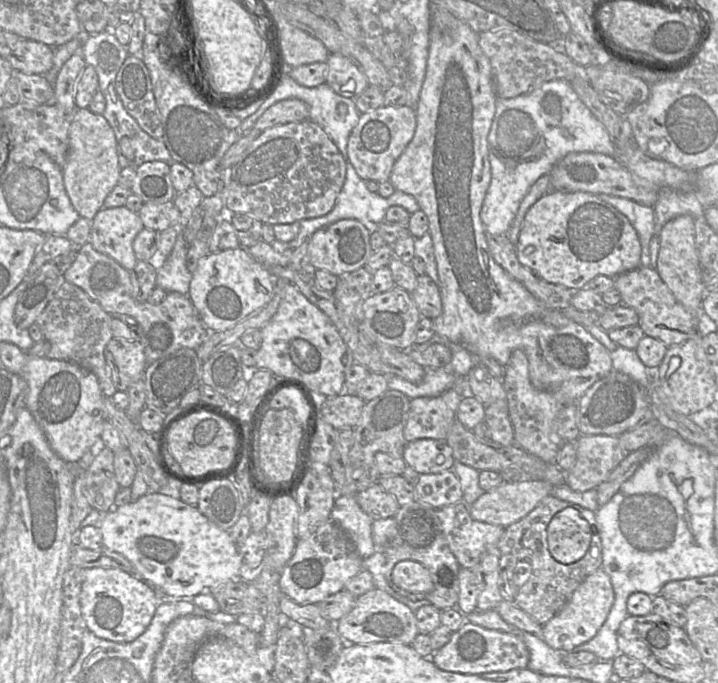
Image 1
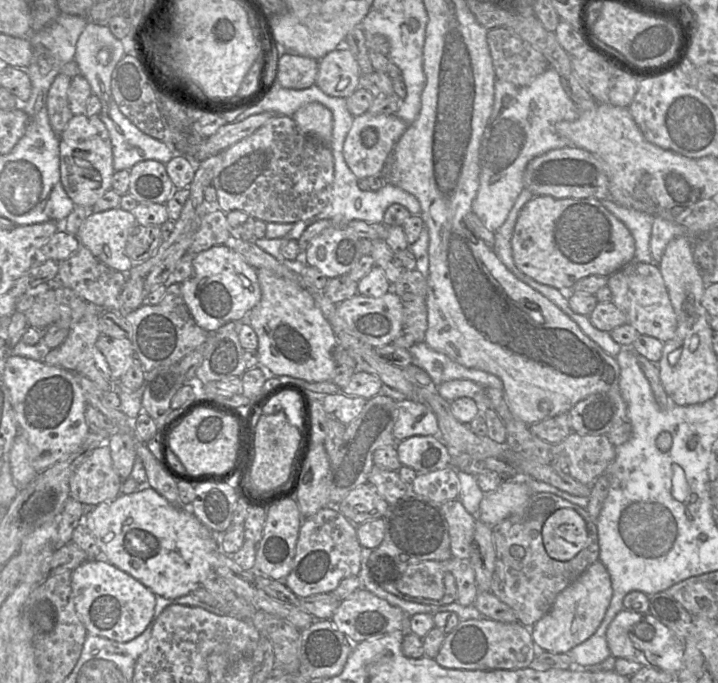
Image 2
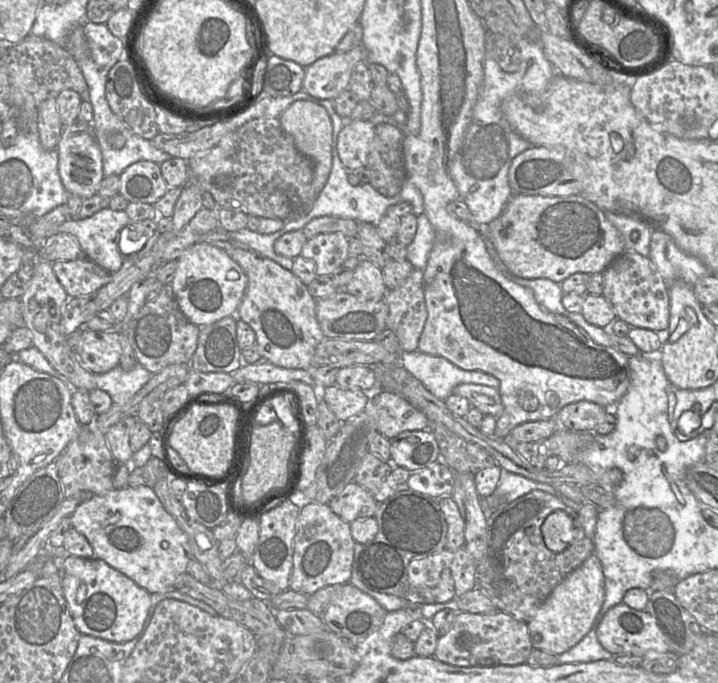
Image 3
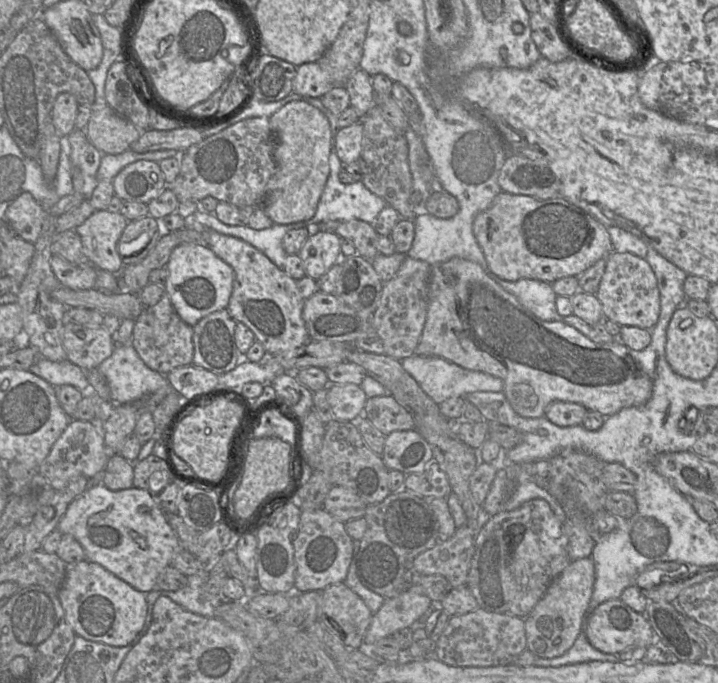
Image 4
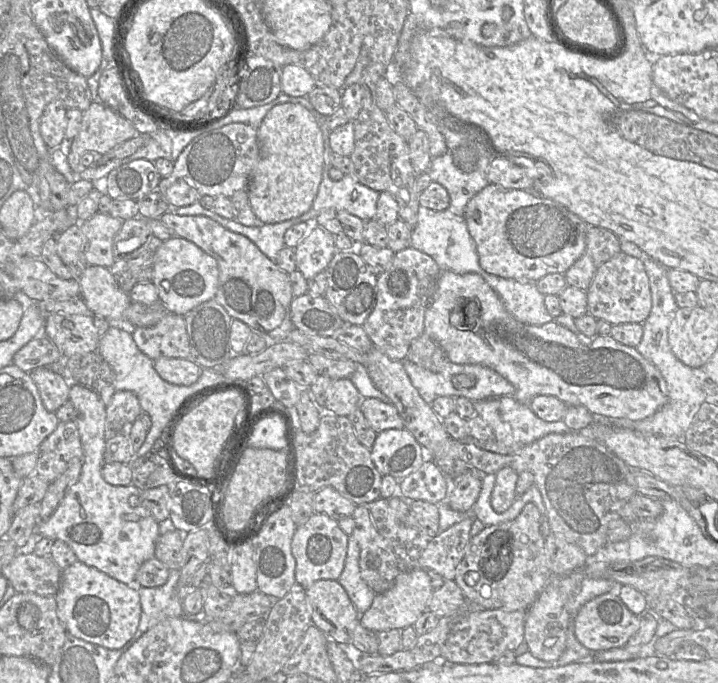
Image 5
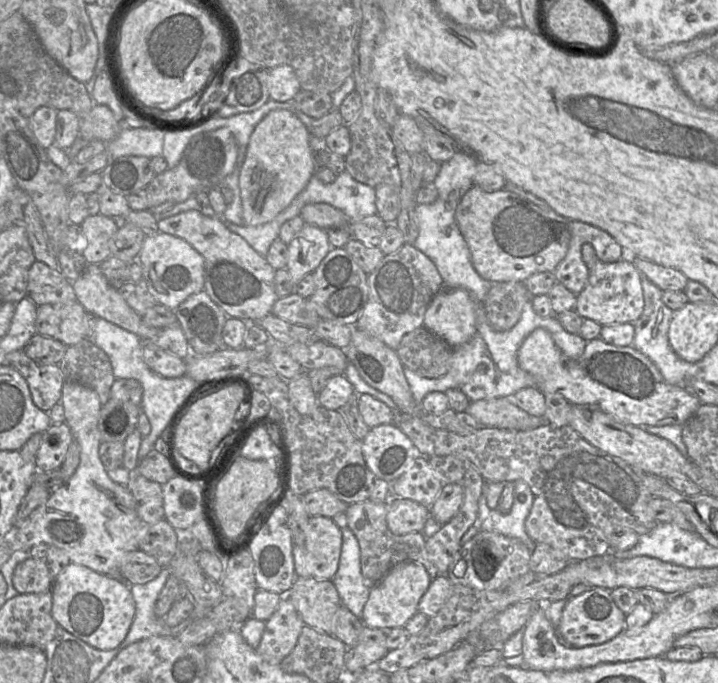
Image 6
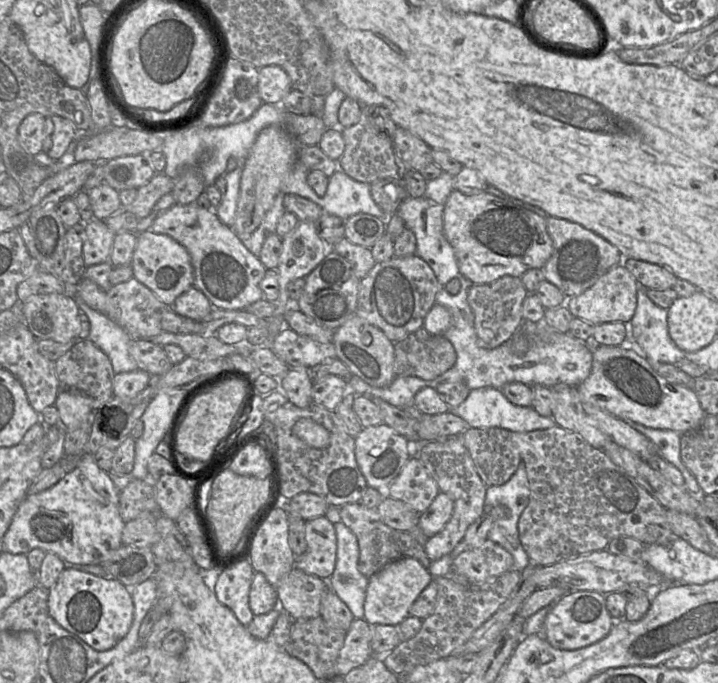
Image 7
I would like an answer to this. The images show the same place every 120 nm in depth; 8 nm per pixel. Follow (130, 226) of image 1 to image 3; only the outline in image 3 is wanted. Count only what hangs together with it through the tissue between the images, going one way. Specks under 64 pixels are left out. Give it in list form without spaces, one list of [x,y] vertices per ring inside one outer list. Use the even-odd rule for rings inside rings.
[[[107,207],[88,218],[68,219],[59,226],[47,231],[46,237],[57,233],[67,233],[74,236],[79,242],[85,257],[109,273],[115,273],[124,263],[118,248],[120,233],[130,222],[131,220],[125,211],[114,211]]]

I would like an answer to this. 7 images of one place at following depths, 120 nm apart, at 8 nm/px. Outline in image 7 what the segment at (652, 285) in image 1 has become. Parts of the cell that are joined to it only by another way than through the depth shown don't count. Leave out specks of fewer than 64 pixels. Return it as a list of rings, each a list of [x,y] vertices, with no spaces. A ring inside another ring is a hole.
[[[618,265],[603,274],[583,293],[568,298],[565,305],[574,317],[597,325],[607,322],[629,323],[637,306],[638,283],[632,273],[624,266]]]

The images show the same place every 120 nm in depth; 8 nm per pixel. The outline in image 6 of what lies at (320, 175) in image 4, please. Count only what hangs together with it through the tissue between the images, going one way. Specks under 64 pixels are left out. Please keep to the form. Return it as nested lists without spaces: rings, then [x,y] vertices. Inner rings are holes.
[[[287,109],[272,110],[257,124],[240,165],[239,187],[246,226],[261,225],[274,219],[317,173],[317,156],[310,137],[309,129]]]

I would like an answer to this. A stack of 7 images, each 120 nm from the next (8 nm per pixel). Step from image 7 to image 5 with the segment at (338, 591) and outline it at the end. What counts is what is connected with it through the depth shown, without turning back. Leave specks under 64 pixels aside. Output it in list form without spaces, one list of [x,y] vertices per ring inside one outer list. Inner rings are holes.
[[[349,535],[344,569],[337,581],[345,589],[360,615],[369,609],[374,600],[375,593],[361,578],[359,557],[360,549],[358,543],[352,535]]]

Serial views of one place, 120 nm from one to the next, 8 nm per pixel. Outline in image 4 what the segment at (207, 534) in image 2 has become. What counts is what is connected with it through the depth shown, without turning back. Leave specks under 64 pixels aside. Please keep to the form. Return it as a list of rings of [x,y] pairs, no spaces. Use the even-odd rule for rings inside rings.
[[[98,483],[86,489],[69,504],[57,529],[62,534],[72,535],[82,545],[87,560],[100,564],[142,593],[156,590],[158,576],[166,567],[172,566],[173,557],[182,549],[181,542],[156,497],[136,487],[112,491],[104,484]]]

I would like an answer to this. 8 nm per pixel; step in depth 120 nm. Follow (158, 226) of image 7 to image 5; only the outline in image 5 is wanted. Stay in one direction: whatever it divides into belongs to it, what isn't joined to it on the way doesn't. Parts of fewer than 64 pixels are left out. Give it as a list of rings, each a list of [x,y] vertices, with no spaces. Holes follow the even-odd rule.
[[[167,211],[160,217],[163,224],[173,229],[177,236],[185,238],[212,256],[218,264],[218,286],[214,299],[222,305],[232,319],[238,319],[250,329],[266,337],[269,342],[286,340],[294,325],[290,318],[290,304],[294,298],[289,274],[282,271],[246,236],[228,230],[204,215],[177,215]]]

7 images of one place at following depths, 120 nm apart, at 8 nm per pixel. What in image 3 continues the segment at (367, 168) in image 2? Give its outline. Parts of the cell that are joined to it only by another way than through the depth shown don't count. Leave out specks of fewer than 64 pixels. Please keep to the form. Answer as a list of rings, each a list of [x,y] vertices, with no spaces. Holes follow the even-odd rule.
[[[346,120],[338,135],[338,154],[344,167],[354,171],[366,166],[374,129],[368,120]]]

